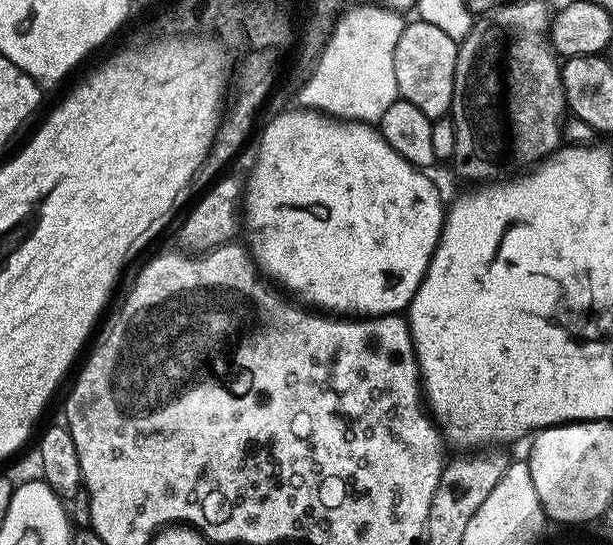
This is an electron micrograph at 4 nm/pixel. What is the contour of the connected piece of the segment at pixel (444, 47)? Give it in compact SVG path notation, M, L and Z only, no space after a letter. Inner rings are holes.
M421 19L403 24L400 43L396 43L396 83L401 100L411 101L431 119L447 116L451 112L453 91L458 71L459 42L449 38L439 27Z

